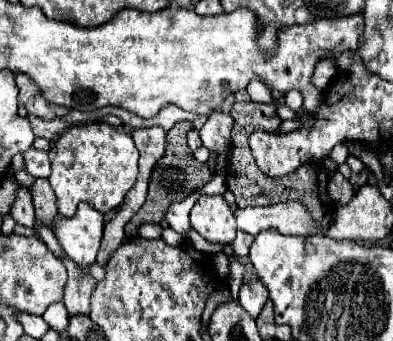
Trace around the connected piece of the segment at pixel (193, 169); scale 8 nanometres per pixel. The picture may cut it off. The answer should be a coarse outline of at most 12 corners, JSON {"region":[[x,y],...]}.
{"region":[[190,122],[166,134],[144,206],[126,226],[162,222],[168,206],[202,188],[212,172],[186,144]]}

